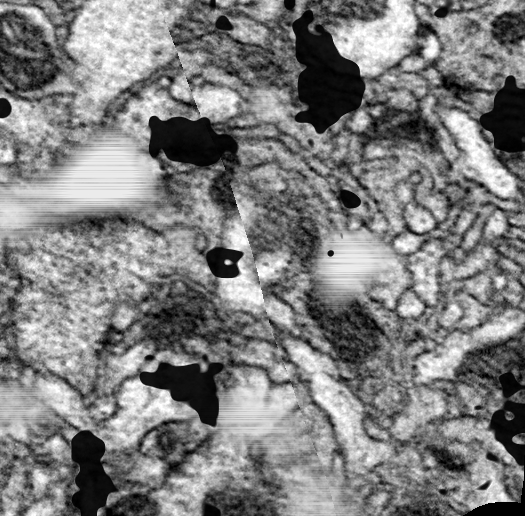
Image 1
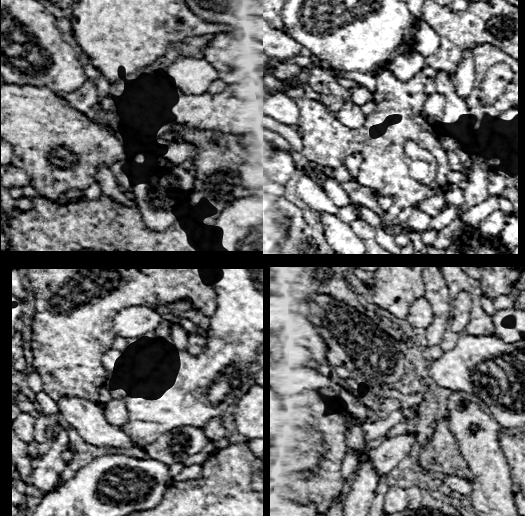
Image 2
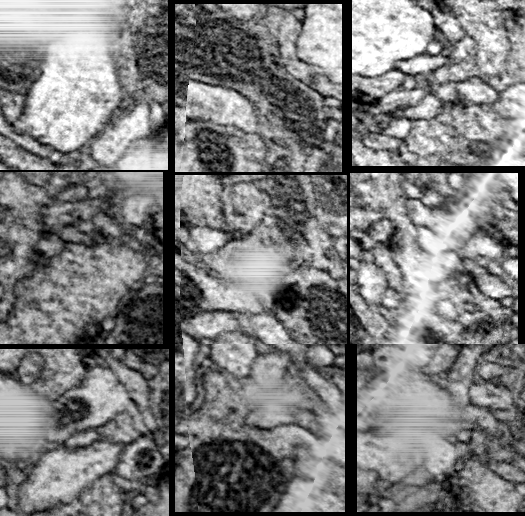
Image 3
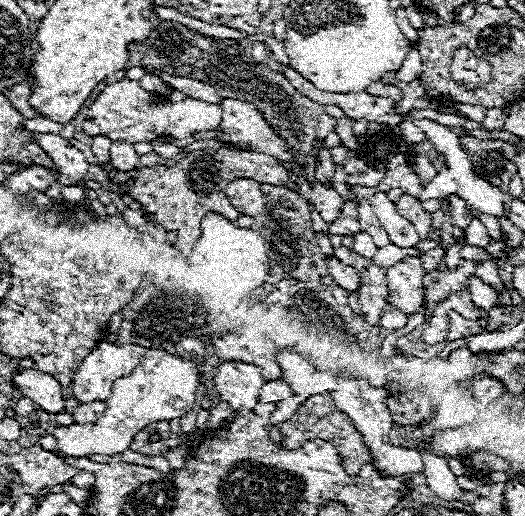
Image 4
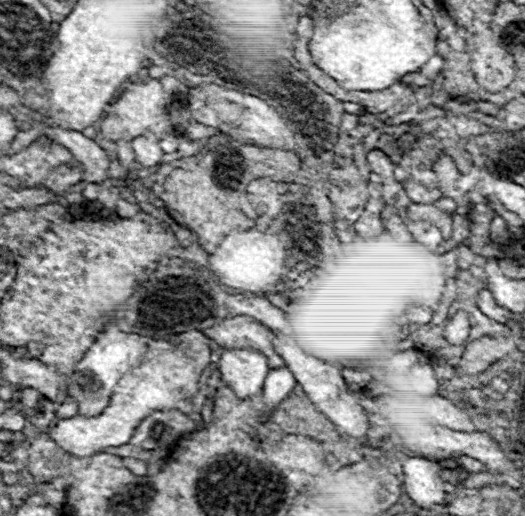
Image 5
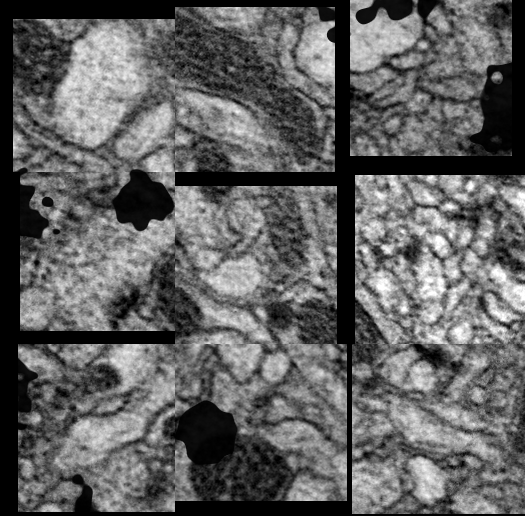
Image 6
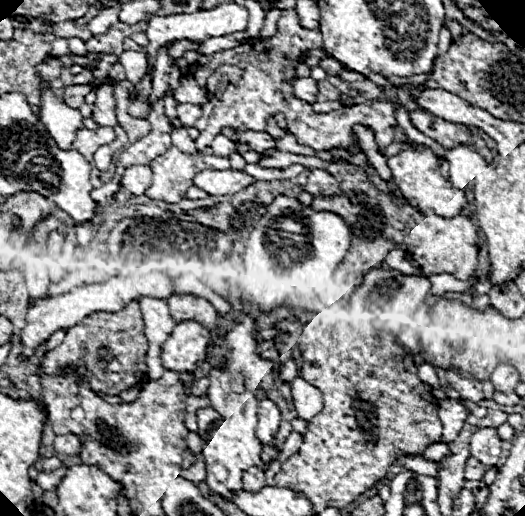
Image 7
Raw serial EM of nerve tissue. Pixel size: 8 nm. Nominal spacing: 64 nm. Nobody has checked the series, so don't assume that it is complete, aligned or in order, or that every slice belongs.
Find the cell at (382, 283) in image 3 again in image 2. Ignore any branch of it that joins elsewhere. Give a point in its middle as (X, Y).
(341, 237)

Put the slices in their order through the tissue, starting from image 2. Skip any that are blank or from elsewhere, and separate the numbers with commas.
2, 7, 1, 4, 5, 6, 3

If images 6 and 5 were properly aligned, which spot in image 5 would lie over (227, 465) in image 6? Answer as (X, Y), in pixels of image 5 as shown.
(231, 481)

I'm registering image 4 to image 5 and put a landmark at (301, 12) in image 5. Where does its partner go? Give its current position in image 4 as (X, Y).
(279, 14)

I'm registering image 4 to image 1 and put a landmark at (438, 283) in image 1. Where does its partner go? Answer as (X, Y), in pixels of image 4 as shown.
(420, 296)

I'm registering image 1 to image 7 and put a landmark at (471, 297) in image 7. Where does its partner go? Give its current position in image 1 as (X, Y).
(100, 133)

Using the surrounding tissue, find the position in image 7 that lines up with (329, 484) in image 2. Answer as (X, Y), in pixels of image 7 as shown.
(59, 361)

